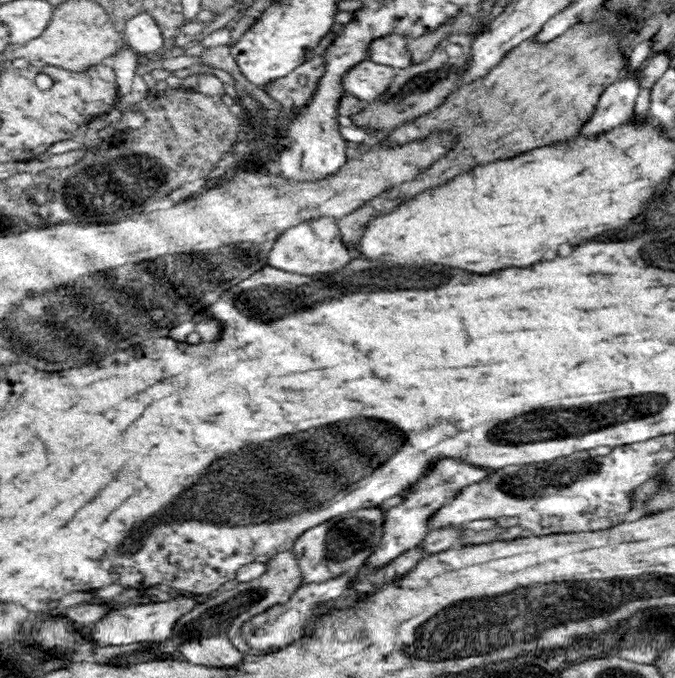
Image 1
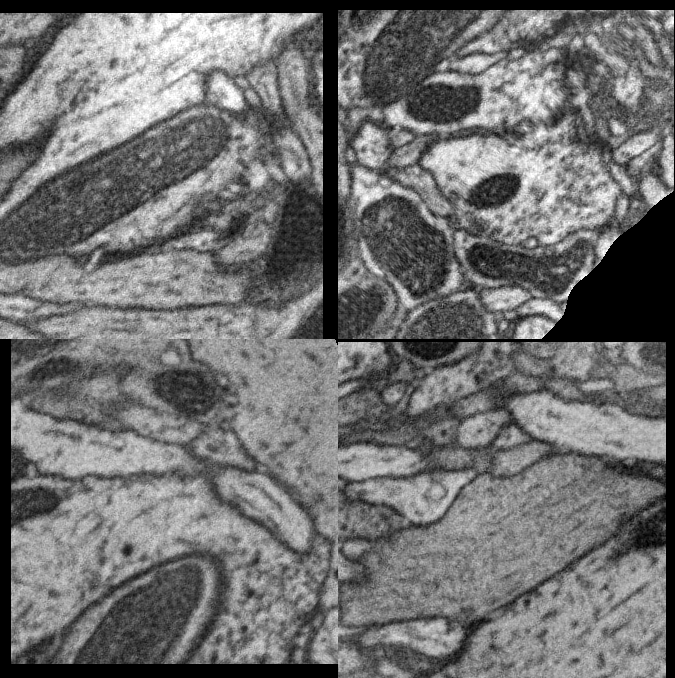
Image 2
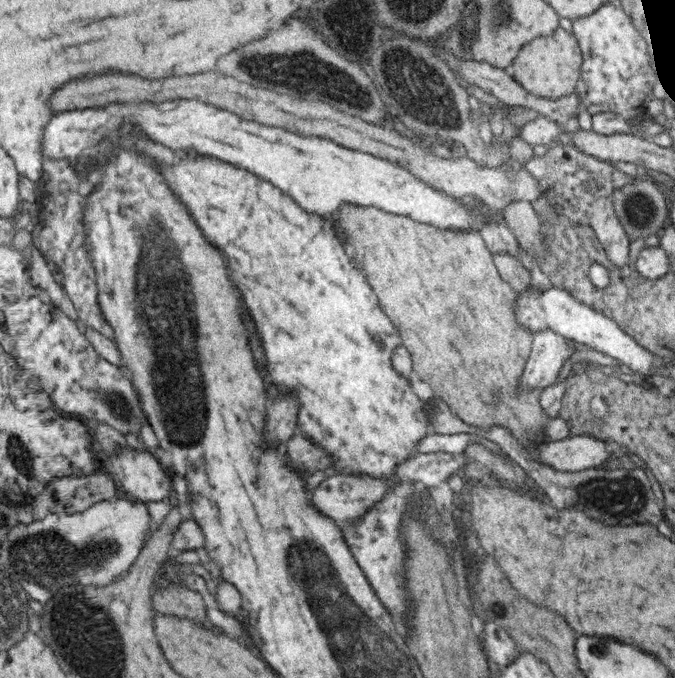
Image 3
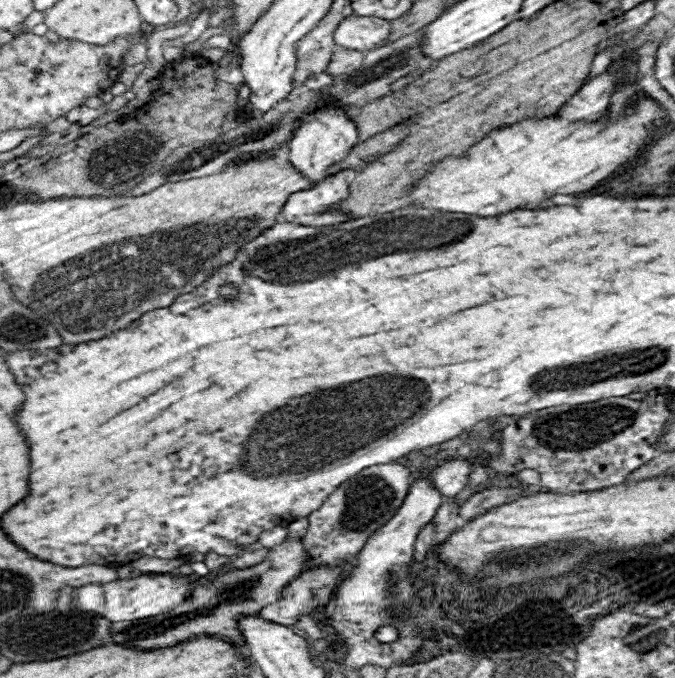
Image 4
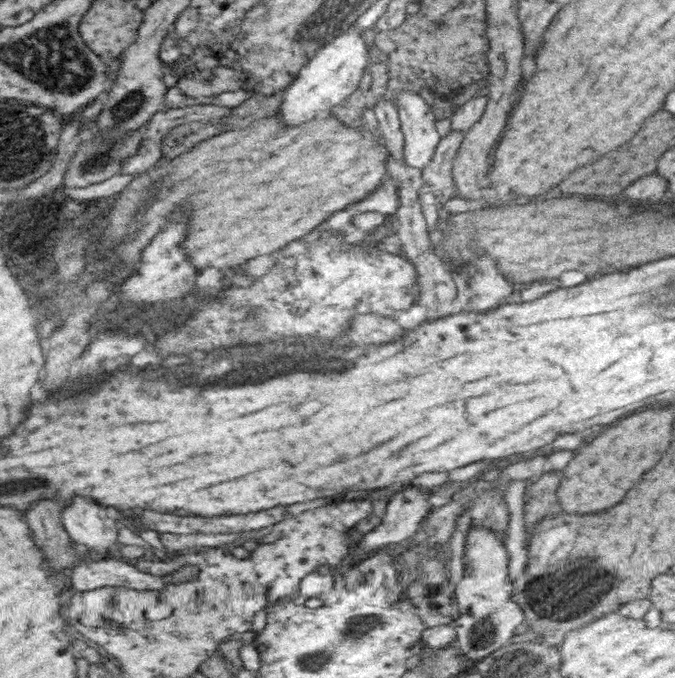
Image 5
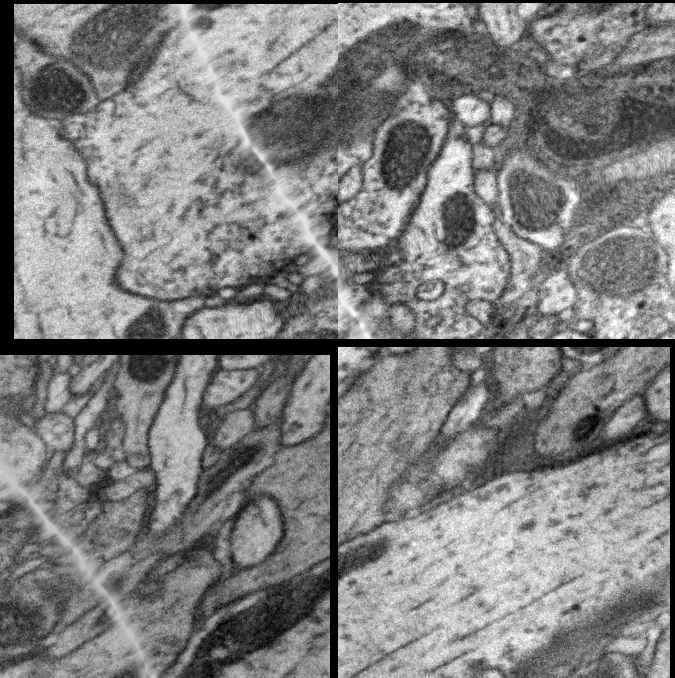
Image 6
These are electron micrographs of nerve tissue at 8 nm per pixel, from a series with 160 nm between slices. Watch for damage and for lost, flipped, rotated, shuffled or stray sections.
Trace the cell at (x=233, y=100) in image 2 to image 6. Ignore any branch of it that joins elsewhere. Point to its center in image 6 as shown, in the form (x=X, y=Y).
(x=500, y=18)

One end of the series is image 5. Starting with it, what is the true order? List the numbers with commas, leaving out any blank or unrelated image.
5, 3, 2, 6, 4, 1

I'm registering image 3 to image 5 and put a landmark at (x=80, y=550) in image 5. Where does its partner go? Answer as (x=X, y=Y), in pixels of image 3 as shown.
(x=23, y=143)

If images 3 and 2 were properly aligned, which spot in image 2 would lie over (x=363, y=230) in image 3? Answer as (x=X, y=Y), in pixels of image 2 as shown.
(x=658, y=494)

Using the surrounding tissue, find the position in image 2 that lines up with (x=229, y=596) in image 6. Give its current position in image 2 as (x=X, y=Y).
(x=610, y=510)

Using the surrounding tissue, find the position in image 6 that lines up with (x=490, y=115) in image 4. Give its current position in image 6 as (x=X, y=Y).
(x=403, y=419)

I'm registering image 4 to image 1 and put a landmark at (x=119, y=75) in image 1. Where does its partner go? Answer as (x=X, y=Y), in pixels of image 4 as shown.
(x=129, y=43)

